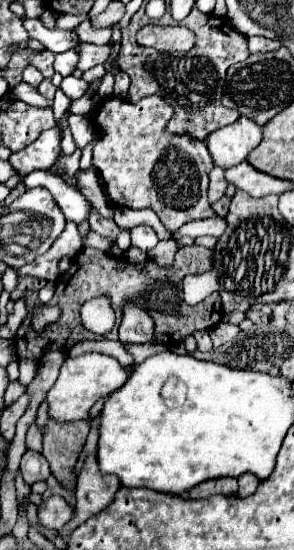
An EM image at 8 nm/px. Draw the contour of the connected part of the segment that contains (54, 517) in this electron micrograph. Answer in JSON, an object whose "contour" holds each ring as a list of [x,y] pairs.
{"contour":[[[59,495],[45,499],[39,507],[37,507],[37,519],[43,527],[47,529],[55,529],[59,531],[71,517],[73,517],[73,509],[67,505],[67,501]]]}

